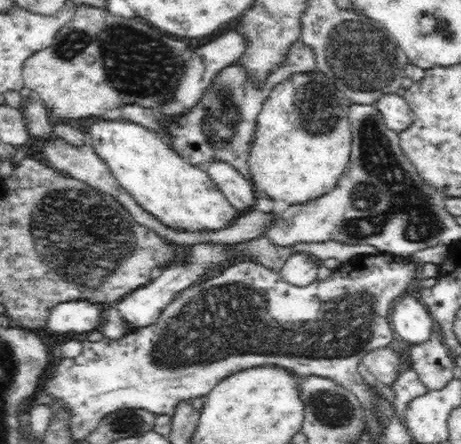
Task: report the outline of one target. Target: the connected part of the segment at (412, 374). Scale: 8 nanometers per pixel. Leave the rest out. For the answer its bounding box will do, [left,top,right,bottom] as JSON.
[388,369,428,424]

